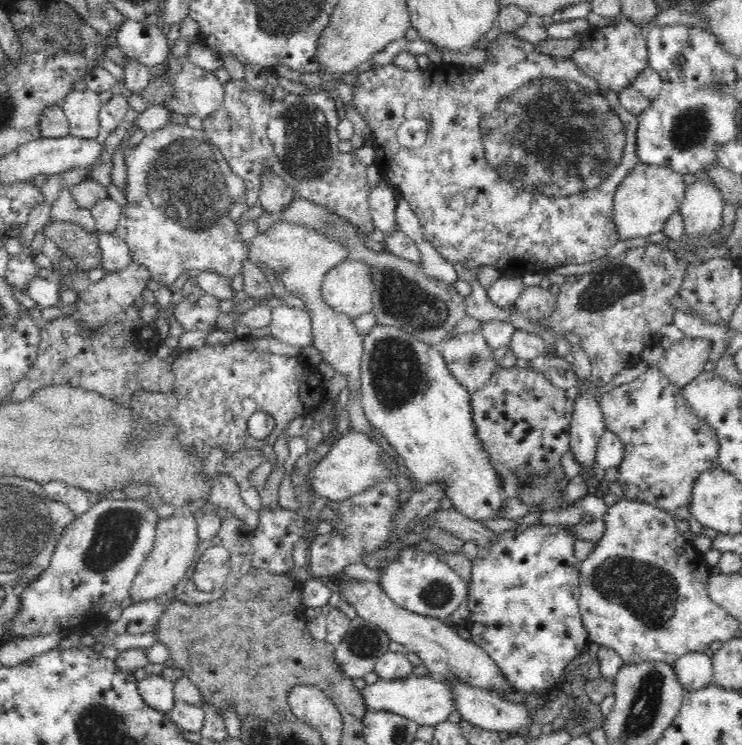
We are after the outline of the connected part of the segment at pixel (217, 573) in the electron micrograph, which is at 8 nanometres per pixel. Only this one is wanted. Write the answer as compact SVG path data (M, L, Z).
M214 545L206 549L194 564L196 589L202 592L220 589L227 582L231 562L231 552L225 547Z

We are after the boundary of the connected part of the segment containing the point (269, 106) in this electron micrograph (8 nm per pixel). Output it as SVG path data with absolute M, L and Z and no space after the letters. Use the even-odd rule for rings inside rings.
M244 79L228 81L225 88L224 103L216 112L203 119L203 131L206 132L211 144L215 144L221 151L232 172L244 181L246 208L249 206L252 208L258 204L262 175L270 173L270 175L284 179L286 184L292 187L296 196L334 211L334 215L342 217L346 222L352 224L352 227L366 234L374 230L372 215L368 210L370 188L366 174L367 166L358 160L354 151L344 154L338 150L338 142L341 138L337 133L337 125L342 112L337 98L329 88L316 92L316 94L304 94L304 96L287 94L282 101L272 98L270 88L254 90Z

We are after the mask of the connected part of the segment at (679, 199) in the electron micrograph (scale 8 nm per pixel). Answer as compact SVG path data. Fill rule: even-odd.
M639 163L615 192L614 222L617 224L619 240L635 239L660 232L665 222L681 210L690 185L684 182L684 172L654 164Z

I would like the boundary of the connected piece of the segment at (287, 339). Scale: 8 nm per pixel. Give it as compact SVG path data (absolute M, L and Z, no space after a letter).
M278 306L272 309L269 324L271 336L284 344L306 348L313 346L313 324L310 313L296 307Z

